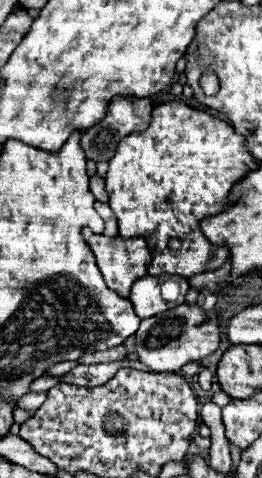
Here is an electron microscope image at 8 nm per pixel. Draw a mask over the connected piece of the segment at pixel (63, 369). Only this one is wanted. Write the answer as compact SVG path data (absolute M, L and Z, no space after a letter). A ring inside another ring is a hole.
M62 361L50 367L46 374L60 377L67 374L77 365L77 361Z

